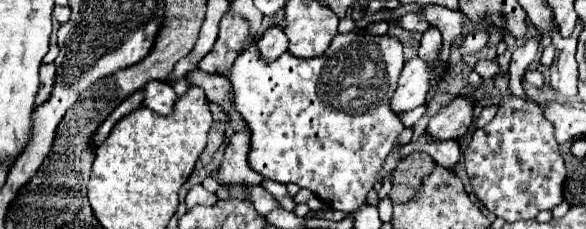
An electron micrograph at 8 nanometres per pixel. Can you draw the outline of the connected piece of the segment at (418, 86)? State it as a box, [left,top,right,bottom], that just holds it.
[390,58,446,114]

